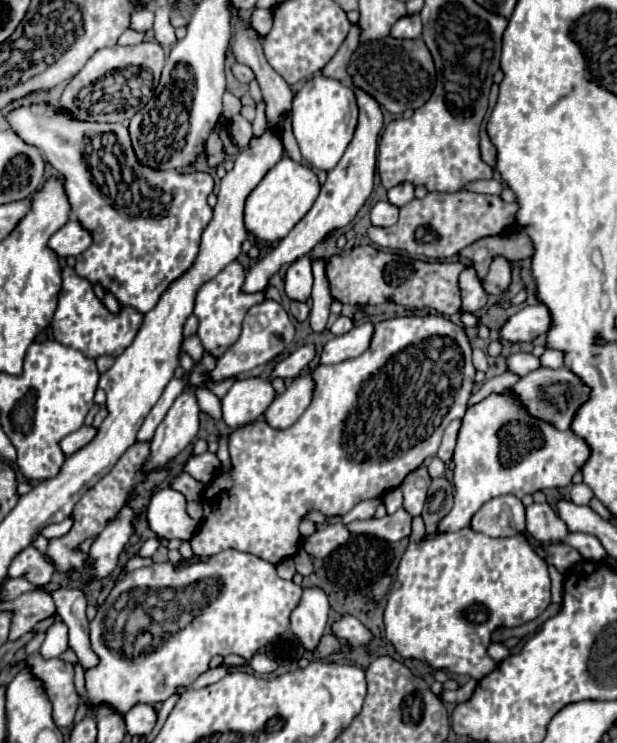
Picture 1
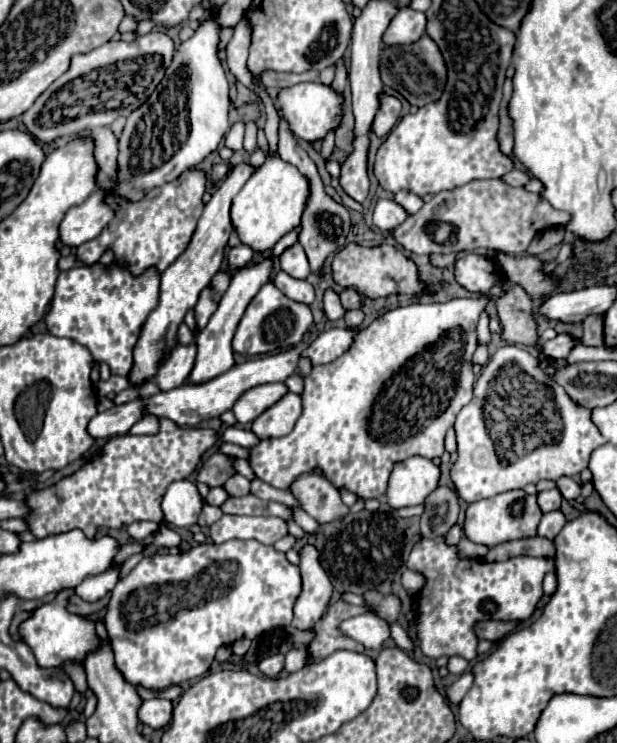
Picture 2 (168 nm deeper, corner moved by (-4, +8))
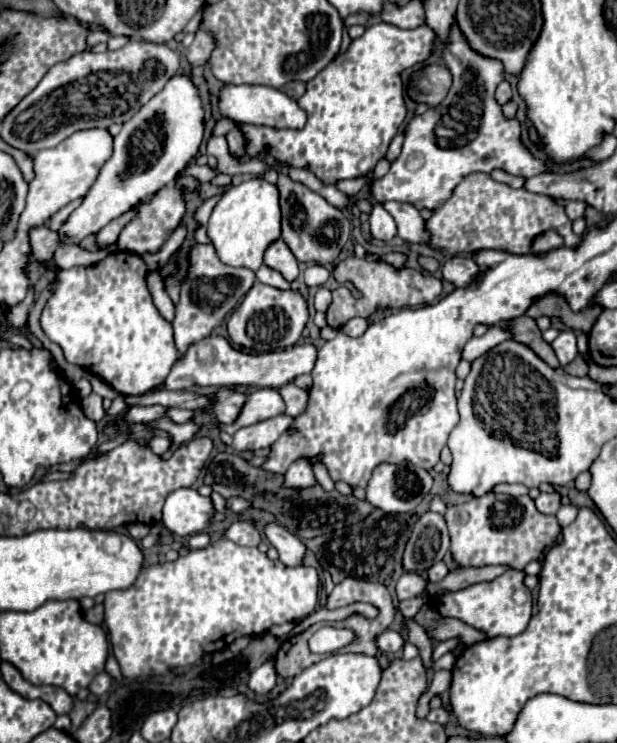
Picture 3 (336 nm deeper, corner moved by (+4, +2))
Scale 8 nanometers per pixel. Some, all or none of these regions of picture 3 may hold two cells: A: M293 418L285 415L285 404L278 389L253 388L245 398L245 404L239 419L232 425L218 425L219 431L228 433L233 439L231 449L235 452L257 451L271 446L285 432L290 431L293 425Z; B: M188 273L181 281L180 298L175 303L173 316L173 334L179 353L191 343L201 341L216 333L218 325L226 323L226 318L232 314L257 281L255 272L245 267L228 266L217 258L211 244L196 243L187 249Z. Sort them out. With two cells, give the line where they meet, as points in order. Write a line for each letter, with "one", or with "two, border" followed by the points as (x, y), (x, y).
A: two, border (284, 414), (277, 414), (253, 424), (241, 426), (230, 435)
B: one

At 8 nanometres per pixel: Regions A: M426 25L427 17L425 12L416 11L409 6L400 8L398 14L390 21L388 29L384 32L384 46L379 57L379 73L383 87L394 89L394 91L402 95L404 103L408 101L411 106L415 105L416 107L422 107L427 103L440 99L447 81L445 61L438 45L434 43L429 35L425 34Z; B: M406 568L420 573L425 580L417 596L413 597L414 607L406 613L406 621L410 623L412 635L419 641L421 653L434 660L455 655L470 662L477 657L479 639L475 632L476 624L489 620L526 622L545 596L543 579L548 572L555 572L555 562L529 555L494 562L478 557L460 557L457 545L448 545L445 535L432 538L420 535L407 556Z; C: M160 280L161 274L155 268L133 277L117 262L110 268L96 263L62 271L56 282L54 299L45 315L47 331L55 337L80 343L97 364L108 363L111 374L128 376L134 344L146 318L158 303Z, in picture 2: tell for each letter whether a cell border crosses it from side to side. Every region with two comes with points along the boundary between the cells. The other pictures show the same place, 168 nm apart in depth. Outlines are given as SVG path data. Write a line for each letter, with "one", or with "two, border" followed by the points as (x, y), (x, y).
A: two, border (424, 34), (408, 44), (386, 43), (384, 45)
B: one
C: one

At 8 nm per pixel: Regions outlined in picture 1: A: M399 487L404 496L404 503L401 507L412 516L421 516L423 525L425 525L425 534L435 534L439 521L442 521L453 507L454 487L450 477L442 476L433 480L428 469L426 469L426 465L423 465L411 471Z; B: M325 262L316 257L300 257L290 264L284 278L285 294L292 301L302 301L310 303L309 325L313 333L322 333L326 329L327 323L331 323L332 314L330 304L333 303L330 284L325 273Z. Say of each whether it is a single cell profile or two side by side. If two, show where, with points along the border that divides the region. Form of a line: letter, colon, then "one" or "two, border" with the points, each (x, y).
A: two, border (433, 480), (428, 486), (421, 515)
B: two, border (310, 259), (312, 283), (309, 300)

